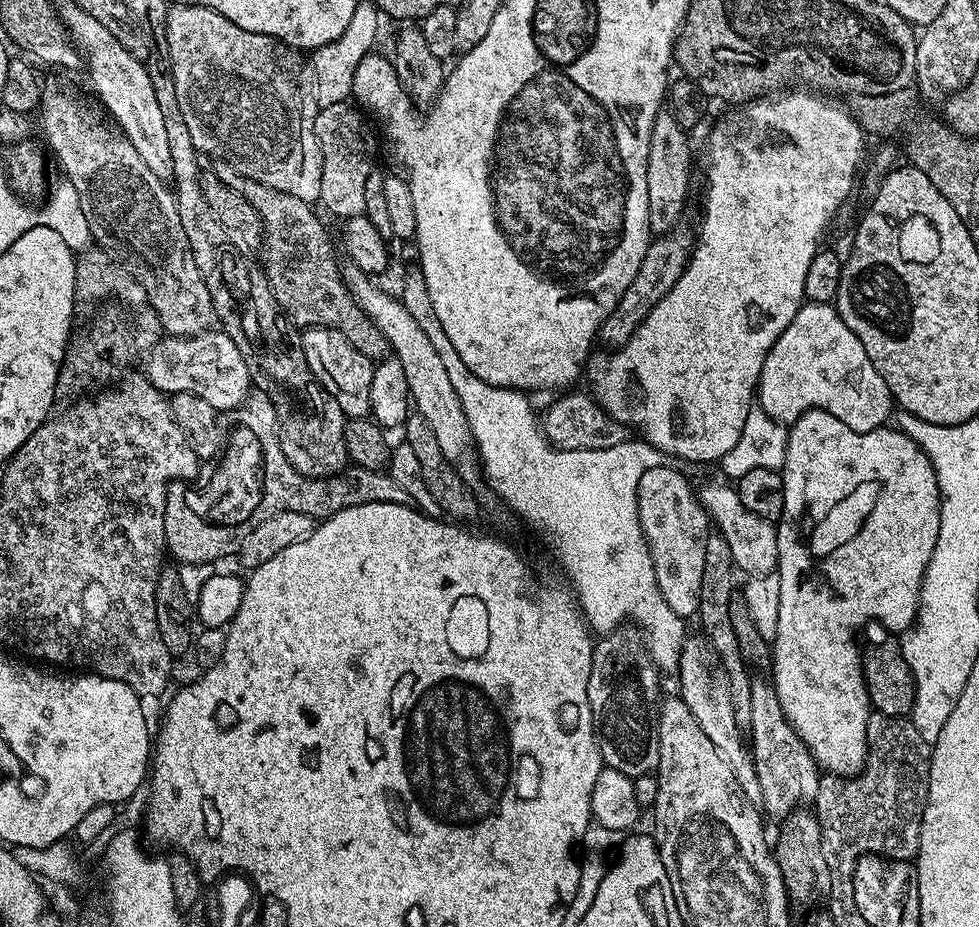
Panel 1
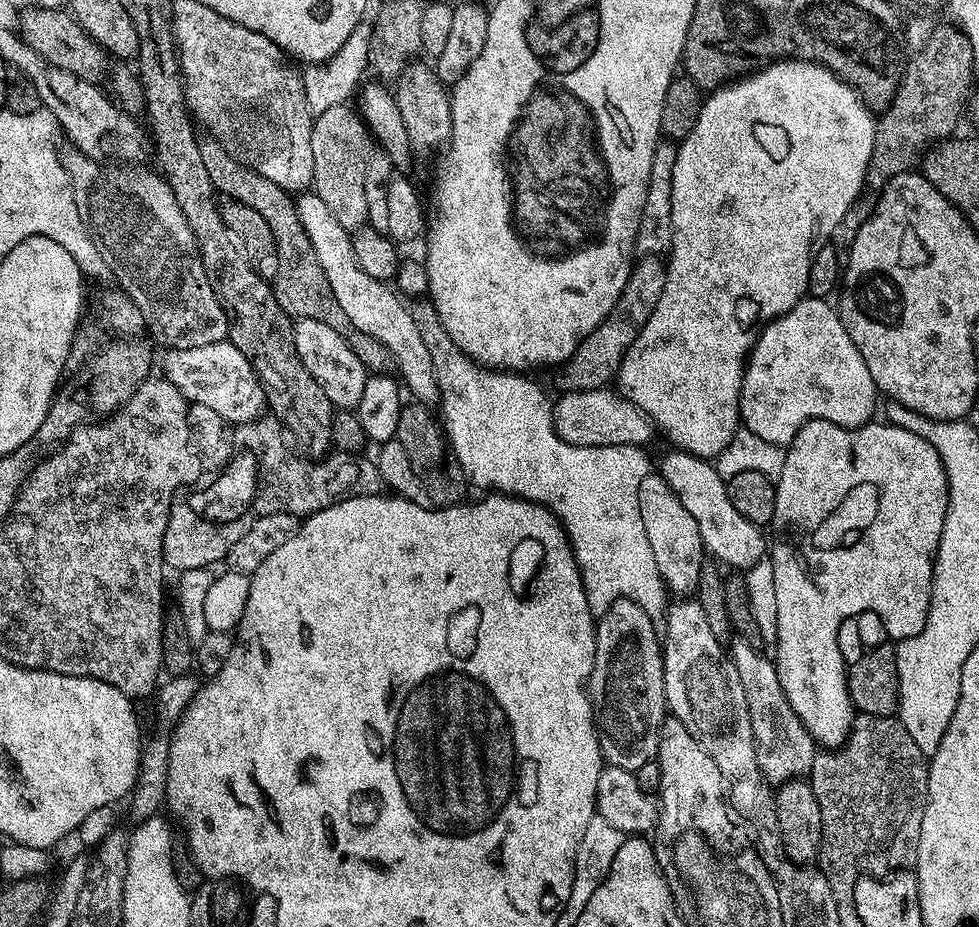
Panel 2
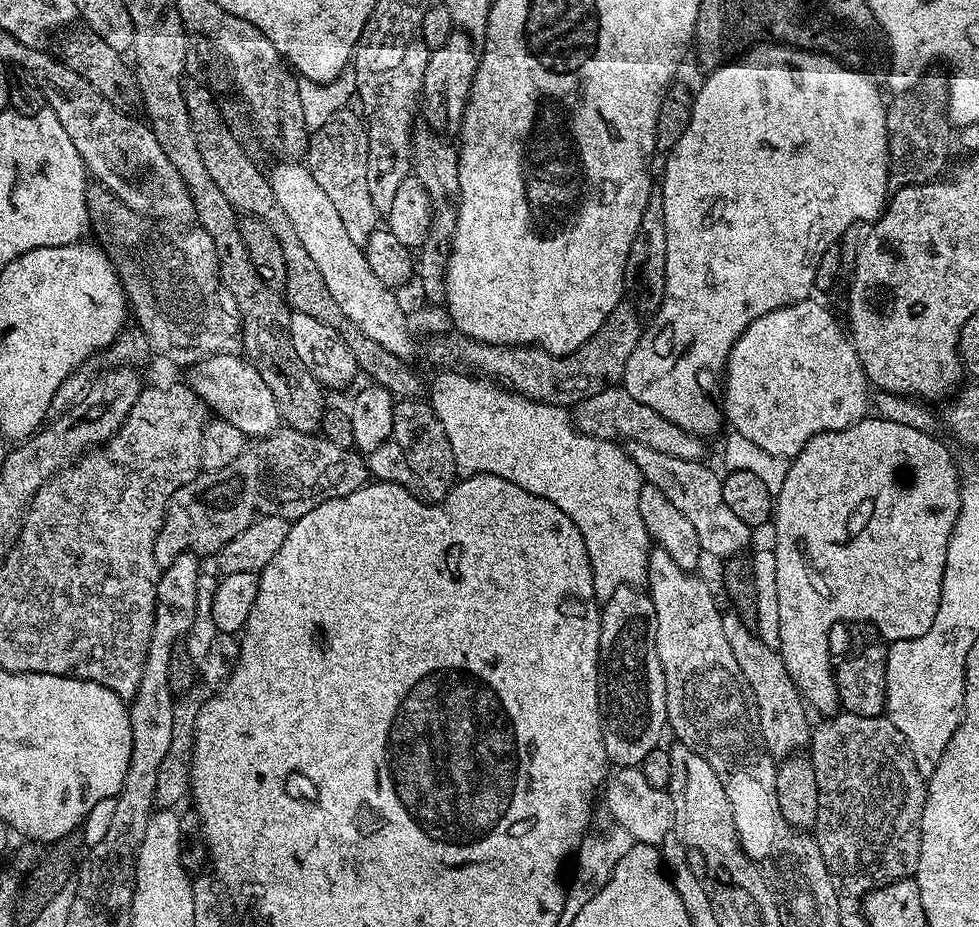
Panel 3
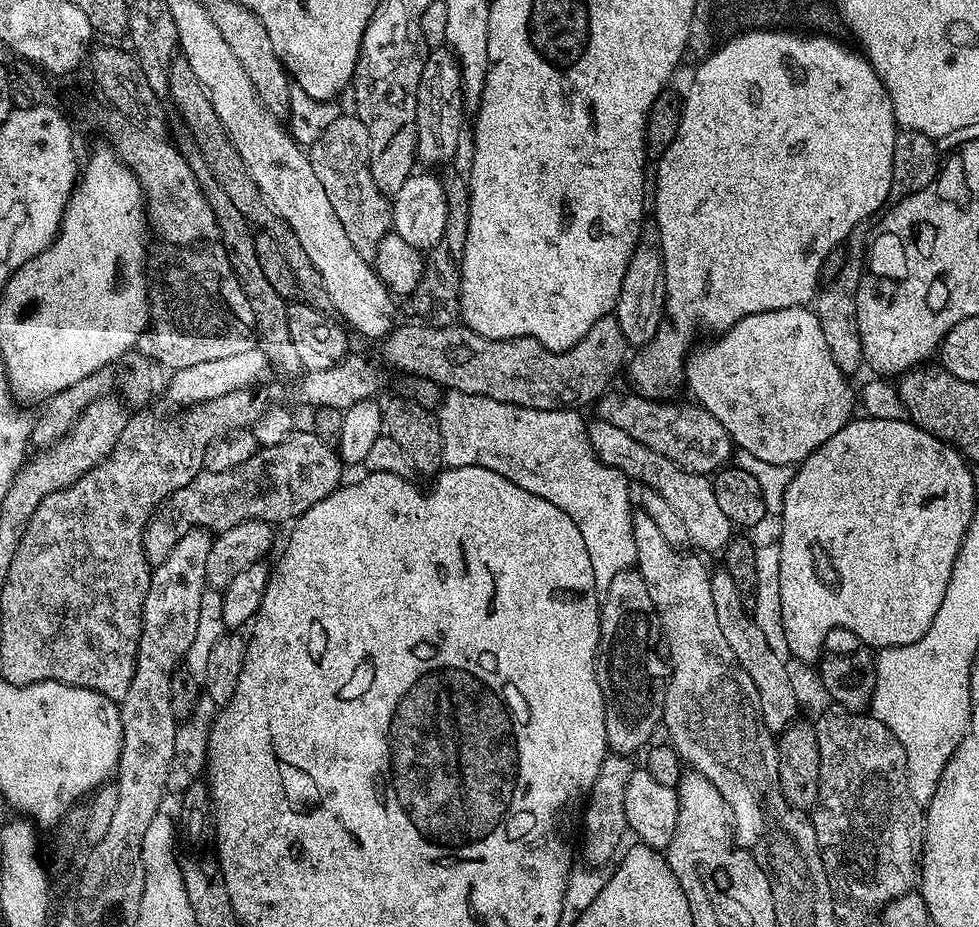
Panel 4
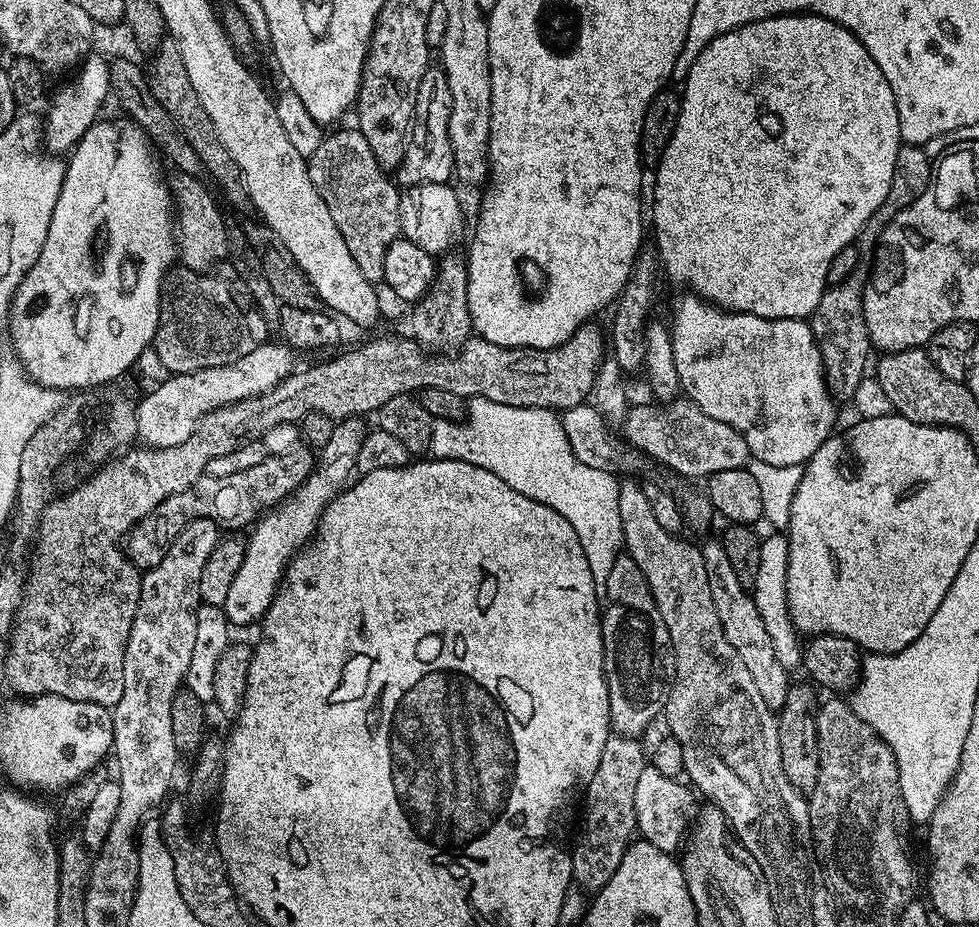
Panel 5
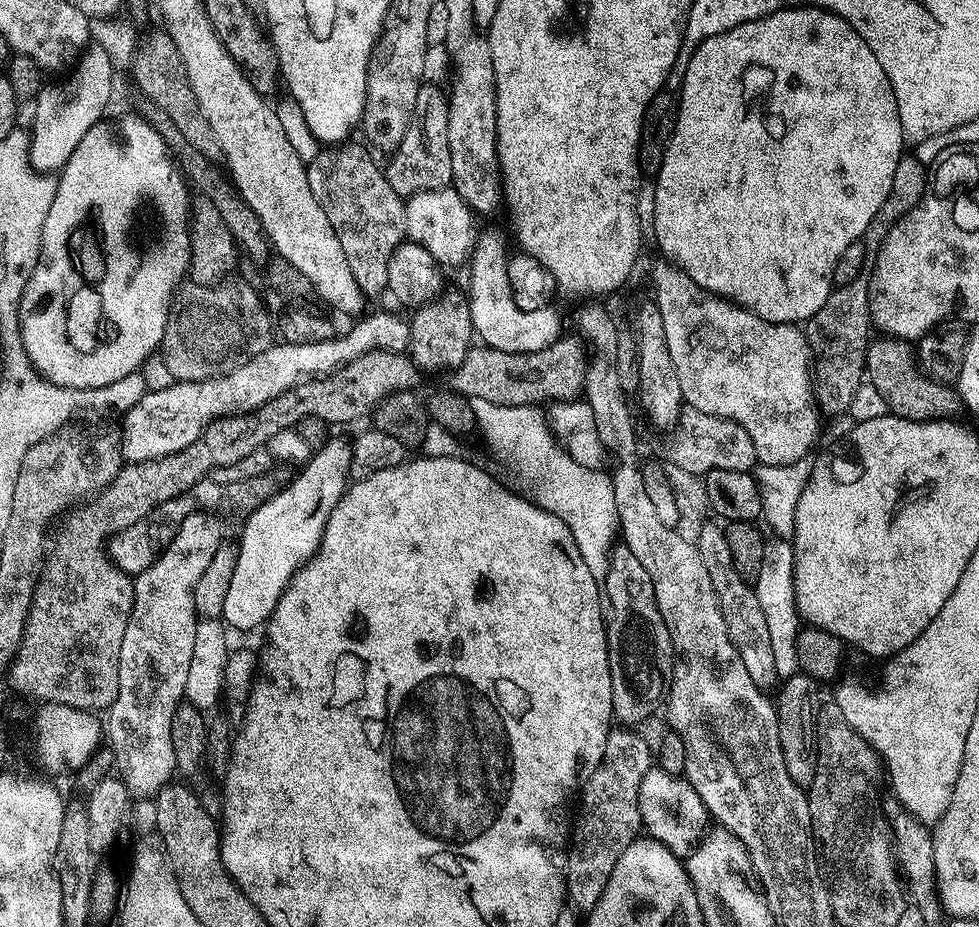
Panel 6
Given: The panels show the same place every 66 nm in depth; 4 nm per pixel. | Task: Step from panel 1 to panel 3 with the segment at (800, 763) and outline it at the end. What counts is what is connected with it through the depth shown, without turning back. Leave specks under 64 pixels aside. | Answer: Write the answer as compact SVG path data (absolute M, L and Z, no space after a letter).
M731 610L722 615L722 630L726 634L726 642L730 642L730 650L734 650L738 670L742 670L742 674L746 674L746 682L750 682L750 690L758 706L758 726L766 750L774 758L783 758L807 749L813 729L813 725L808 724L810 712L804 697L796 689L796 683L790 678L779 651L766 646L766 642L762 642L755 631L746 626L746 622L742 622L740 615Z

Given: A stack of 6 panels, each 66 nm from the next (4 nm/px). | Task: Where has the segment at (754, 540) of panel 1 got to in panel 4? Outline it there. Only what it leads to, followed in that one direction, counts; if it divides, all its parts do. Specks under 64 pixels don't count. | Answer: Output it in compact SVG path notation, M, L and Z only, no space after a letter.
M599 418L593 419L593 421L593 424L587 425L586 435L592 449L596 451L596 456L603 464L618 469L621 474L628 477L629 481L641 480L639 482L641 485L653 488L655 492L660 492L662 498L666 498L666 502L670 502L670 506L674 506L674 514L678 514L678 518L682 518L689 541L693 545L696 543L701 548L701 550L699 549L701 553L719 553L728 545L728 541L734 535L734 525L718 507L718 502L714 498L711 479L707 475L698 472L685 472L683 468L676 467L676 463L670 458L658 454L658 450L650 450L650 446L642 446L642 442L634 442L634 438L630 438L630 434L626 434L626 430L618 430L616 426L610 426L608 422Z

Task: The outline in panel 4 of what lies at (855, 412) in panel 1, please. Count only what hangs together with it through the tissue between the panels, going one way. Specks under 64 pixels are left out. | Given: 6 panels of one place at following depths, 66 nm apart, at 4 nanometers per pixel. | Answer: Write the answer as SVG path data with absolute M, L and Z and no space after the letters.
M811 307L747 316L713 340L716 340L713 344L701 348L699 345L689 355L684 366L686 388L696 395L694 400L699 407L726 426L739 451L754 454L762 462L799 466L853 419L854 388L848 385L849 377L834 362L830 346L826 346L826 334L822 334L822 326Z

